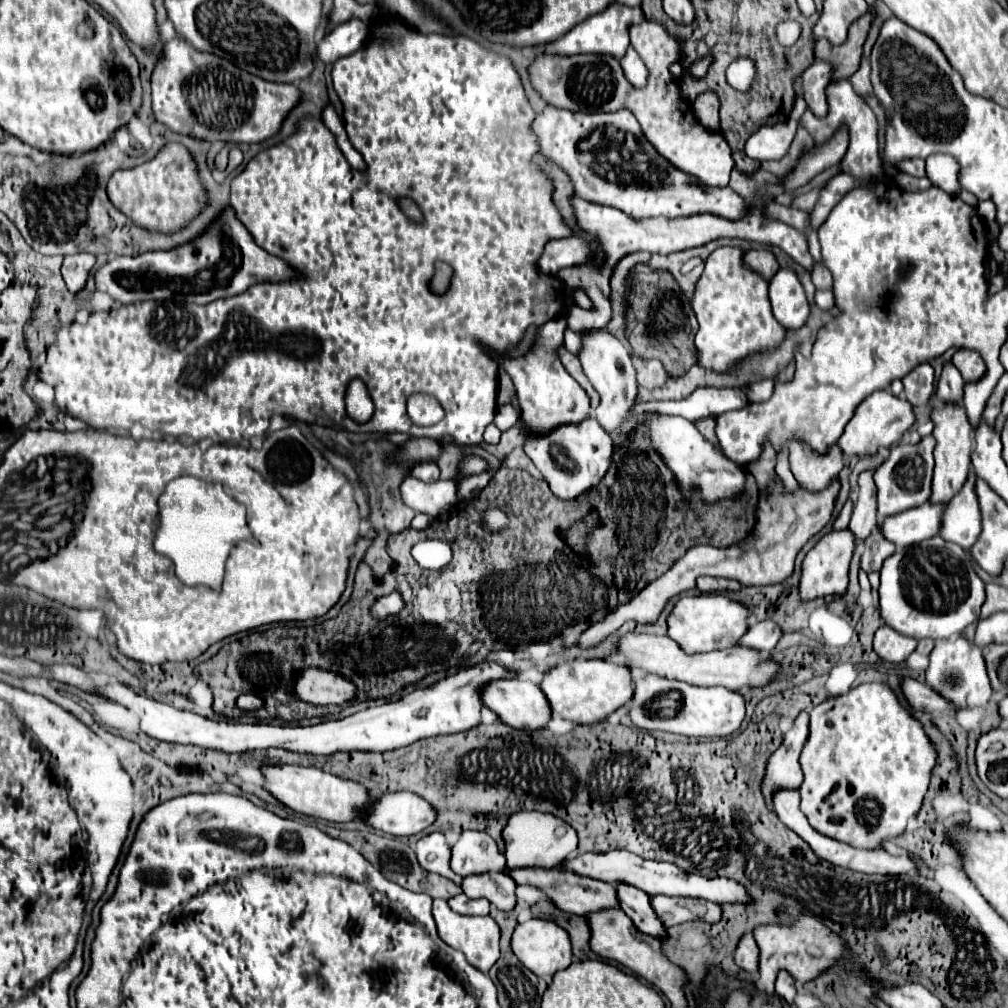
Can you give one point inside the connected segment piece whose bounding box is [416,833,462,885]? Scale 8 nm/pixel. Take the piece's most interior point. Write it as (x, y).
(433, 851)

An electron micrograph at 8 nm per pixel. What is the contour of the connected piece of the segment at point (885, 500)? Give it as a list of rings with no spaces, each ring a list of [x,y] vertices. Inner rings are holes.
[[[924,437],[928,443],[920,445],[894,445],[890,449],[890,457],[876,469],[874,481],[878,487],[878,515],[890,517],[902,513],[910,507],[922,505],[924,499],[930,497],[930,477],[932,477],[932,451],[934,451],[934,437]]]

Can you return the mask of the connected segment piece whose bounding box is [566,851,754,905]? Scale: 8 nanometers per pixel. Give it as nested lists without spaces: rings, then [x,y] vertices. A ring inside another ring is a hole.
[[[610,851],[610,853],[586,853],[580,857],[572,857],[568,863],[568,869],[578,873],[578,875],[588,875],[606,883],[630,883],[632,887],[642,889],[648,895],[680,895],[680,897],[702,897],[714,903],[754,903],[750,895],[746,895],[746,887],[742,883],[734,883],[732,879],[726,877],[702,877],[694,873],[686,873],[674,863],[668,861],[648,861],[642,859],[630,851]]]

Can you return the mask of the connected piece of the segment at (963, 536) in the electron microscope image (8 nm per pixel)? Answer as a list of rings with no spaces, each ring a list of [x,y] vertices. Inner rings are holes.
[[[970,471],[970,479],[962,485],[962,491],[950,499],[940,529],[942,539],[964,549],[970,549],[982,533],[982,513],[978,511],[978,495],[974,491],[976,479],[976,473]]]

